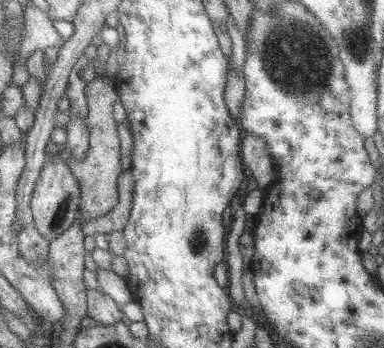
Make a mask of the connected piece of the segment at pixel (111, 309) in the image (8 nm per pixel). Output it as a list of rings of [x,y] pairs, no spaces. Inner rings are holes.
[[[99,287],[86,289],[86,296],[88,296],[88,318],[106,326],[126,321],[122,307],[118,306],[108,294],[104,294]]]

